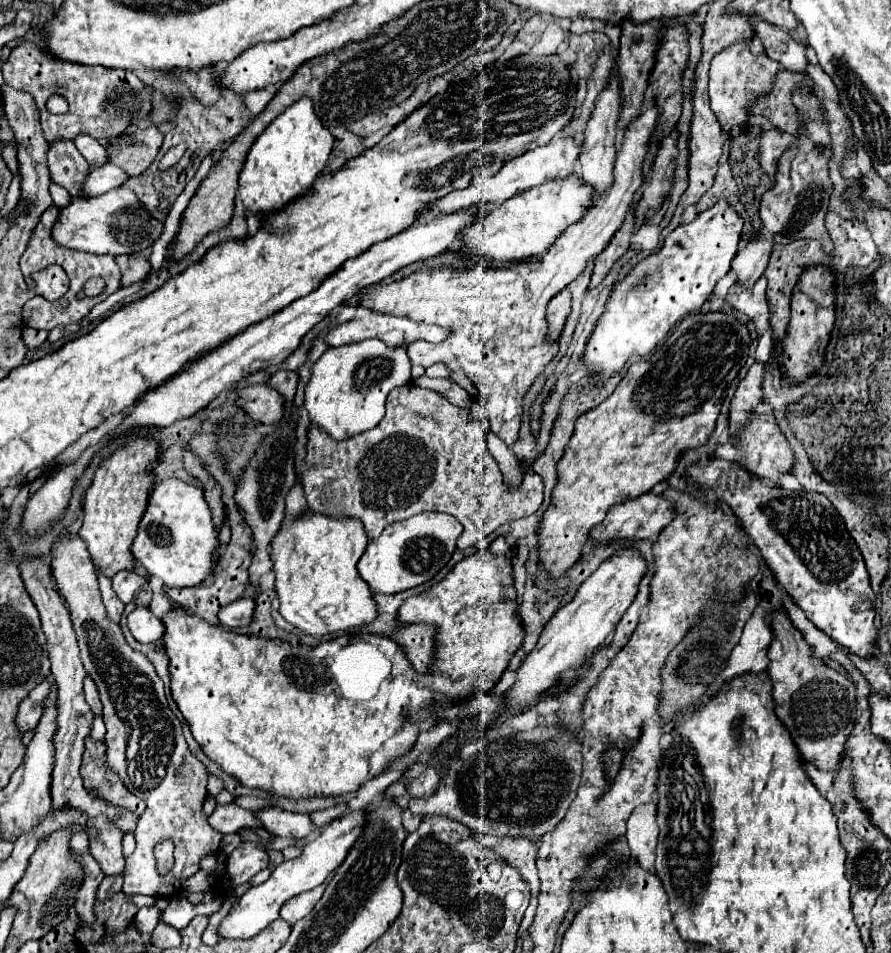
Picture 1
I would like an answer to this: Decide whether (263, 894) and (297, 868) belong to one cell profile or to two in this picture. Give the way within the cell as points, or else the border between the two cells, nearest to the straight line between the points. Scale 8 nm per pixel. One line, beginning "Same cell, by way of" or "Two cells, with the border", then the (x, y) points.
Same cell, by way of (272, 895)

